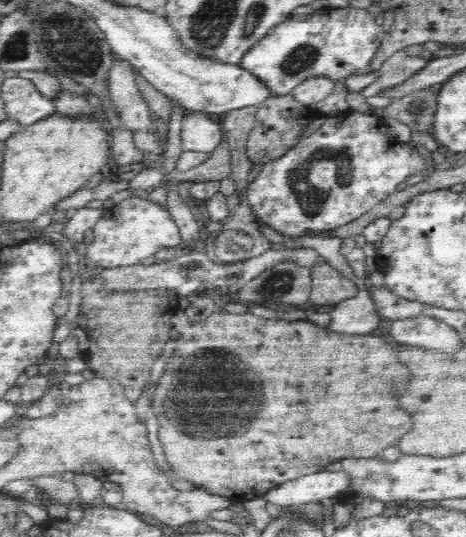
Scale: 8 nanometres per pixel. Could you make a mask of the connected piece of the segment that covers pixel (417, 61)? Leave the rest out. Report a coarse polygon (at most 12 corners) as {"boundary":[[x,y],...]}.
{"boundary":[[395,52],[380,66],[378,79],[363,88],[365,98],[403,84],[427,66],[428,55]]}

